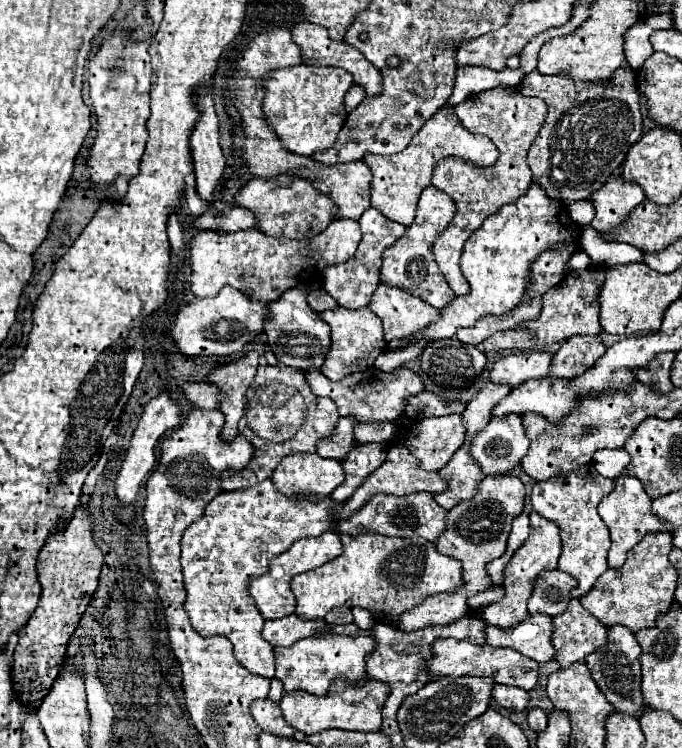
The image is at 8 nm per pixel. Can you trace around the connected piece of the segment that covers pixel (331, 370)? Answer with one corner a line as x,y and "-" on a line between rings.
358,308
358,310
326,310
320,314
322,320
326,320
332,328
332,348
330,354
326,356
326,364
322,372
330,380
340,380
348,374
370,370
374,366
374,360
378,358
380,352
384,352
386,342
382,338
382,326
378,324
378,316
370,312
368,308

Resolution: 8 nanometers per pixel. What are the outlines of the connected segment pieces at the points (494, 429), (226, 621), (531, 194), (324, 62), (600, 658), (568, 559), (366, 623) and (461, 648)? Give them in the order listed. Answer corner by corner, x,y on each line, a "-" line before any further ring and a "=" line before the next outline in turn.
504,414
494,416
486,430
474,438
472,454
478,458
482,470
486,470
486,476
506,474
516,464
520,464
528,452
528,446
530,442
524,434
522,416
=
392,446
388,450
386,462
380,468
376,468
372,472
372,476
366,478
366,482
362,482
346,502
334,502
330,496
314,500
314,502
310,496
286,496
276,490
276,486
270,478
266,478
264,482
254,484
250,488
244,488
244,490
218,494
218,498
214,498
214,502
210,502
210,506
206,506
206,514
198,522
192,522
182,536
182,574
184,574
184,588
188,592
184,610
190,616
192,628
200,636
216,636
216,634
226,636
234,644
234,654
236,654
238,662
242,662
242,666
246,666
254,674
272,678
274,676
274,648
270,646
270,642
266,642
262,638
262,626
264,626
266,618
260,614
260,610
256,608
256,602
248,594
250,580
266,574
270,568
270,560
276,558
278,554
282,554
284,550
288,550
298,538
304,538
304,536
318,538
324,532
338,526
342,520
348,520
354,512
358,512
366,504
366,500
370,496
374,496
374,494
404,496
404,494
422,492
422,490
436,492
436,494
446,492
448,480
444,480
440,476
440,472
436,472
436,470
428,472
428,470
420,468
418,458
414,458
414,454
410,454
410,450
406,446
=
532,182
524,196
520,196
510,206
494,212
468,238
460,268
470,284
470,294
456,296
454,302
442,310
442,318
426,326
426,330
414,334
414,338
428,338
432,342
452,338
458,328
474,326
484,316
502,316
514,310
516,306
520,306
522,294
526,292
532,262
552,246
572,244
578,232
580,226
566,214
564,204
550,198
542,186
=
300,22
294,26
292,30
292,38
294,42
298,42
298,46
302,48
304,54
304,62
312,64
312,66
342,66
346,70
350,70
354,74
354,84
362,84
370,94
378,94
378,90
382,90
382,76
380,70
374,68
374,64
370,64
354,46
350,46
348,42
334,42
328,38
326,28
318,26
318,24
310,24
310,22
=
614,626
614,630
608,630
608,646
584,658
584,662
588,664
592,672
592,678
596,680
598,688
604,692
606,700
614,706
614,710
634,716
634,718
638,718
644,710
648,710
642,696
642,688
640,688
642,684
642,666
638,660
640,650
642,648
636,642
634,634
630,634
624,626
=
586,464
564,476
554,476
536,482
532,488
532,508
540,516
554,520
560,528
562,554
558,560
558,570
568,572
578,580
578,586
572,590
572,598
580,598
582,594
586,594
594,586
594,582
608,570
606,556
610,548
610,536
608,536
608,526
598,516
596,506
606,494
612,492
612,488
614,480
598,474
592,464
=
352,608
352,612
354,612
354,624
360,626
364,632
370,632
370,628
376,624
372,614
366,612
364,608
=
442,638
432,646
432,658
426,666
436,676
488,676
498,684
518,686
524,690
532,690
538,682
538,662
534,662
532,658
526,658
508,648
492,648
488,644
478,646
468,640

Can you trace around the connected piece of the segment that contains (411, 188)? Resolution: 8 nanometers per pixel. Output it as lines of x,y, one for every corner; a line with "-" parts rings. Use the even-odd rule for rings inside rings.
444,106
438,110
430,120
424,122
424,126
418,130
418,134
412,138
412,142
398,154
390,156
376,156
366,154
364,162
370,166
374,180
372,180
372,208
382,212
386,218
400,222
404,226
410,226
416,218
416,204
426,186
432,182
432,172
440,160
458,156
464,162
472,162
474,166
488,168
498,162
498,148
492,144
490,138
478,136
468,132
462,122
456,118
456,112
452,106

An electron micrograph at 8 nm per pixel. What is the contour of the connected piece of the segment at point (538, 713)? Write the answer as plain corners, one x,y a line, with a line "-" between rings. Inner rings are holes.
532,708
528,712
528,724
530,724
532,730
542,732
546,728
546,724
548,724
548,714
542,708

